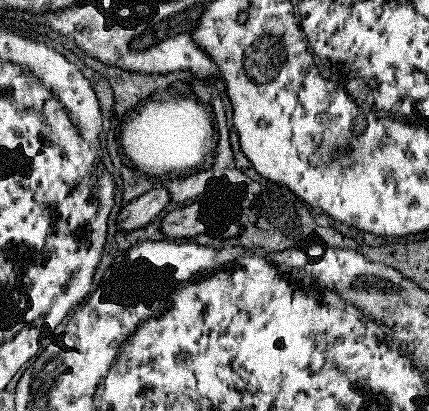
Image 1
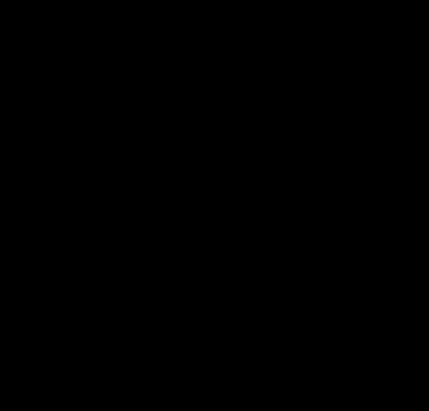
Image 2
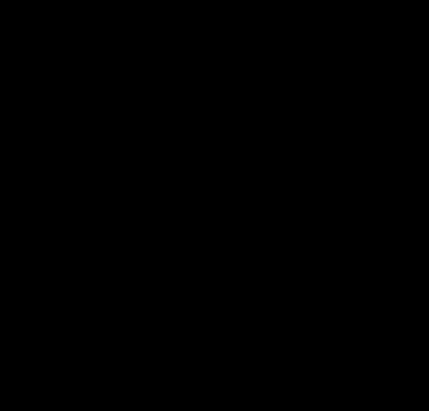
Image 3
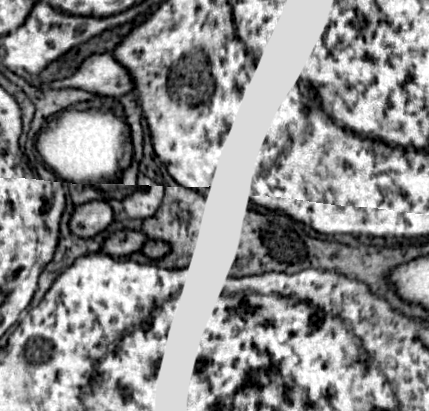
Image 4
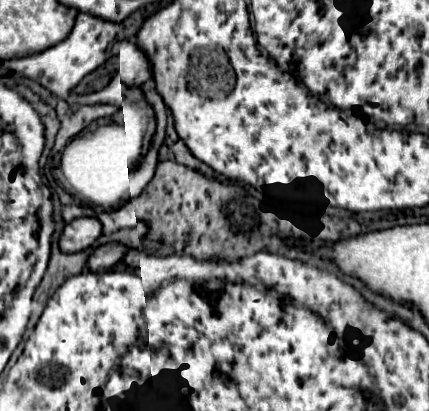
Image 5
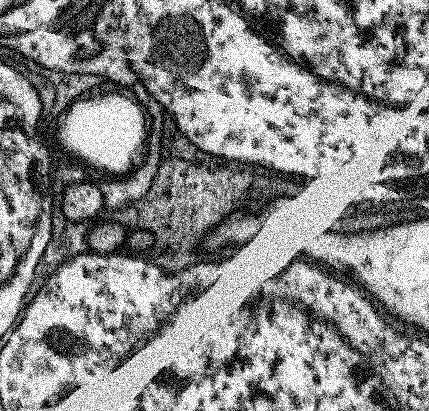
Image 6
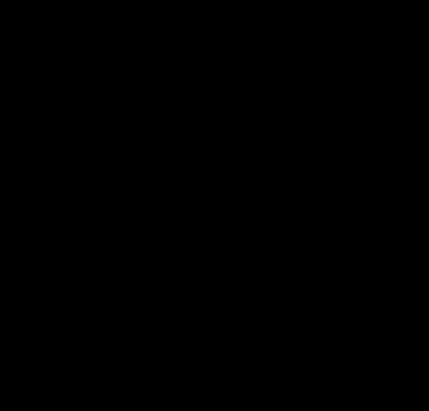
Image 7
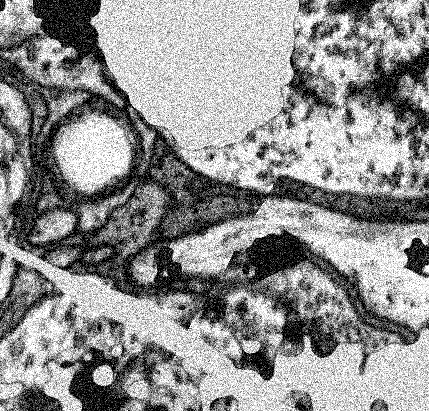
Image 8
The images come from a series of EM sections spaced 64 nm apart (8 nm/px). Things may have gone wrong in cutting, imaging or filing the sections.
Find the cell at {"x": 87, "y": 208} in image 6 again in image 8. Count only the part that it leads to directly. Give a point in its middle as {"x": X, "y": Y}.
{"x": 48, "y": 230}

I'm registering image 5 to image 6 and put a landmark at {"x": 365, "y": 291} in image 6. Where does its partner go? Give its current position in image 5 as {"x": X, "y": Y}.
{"x": 342, "y": 283}

